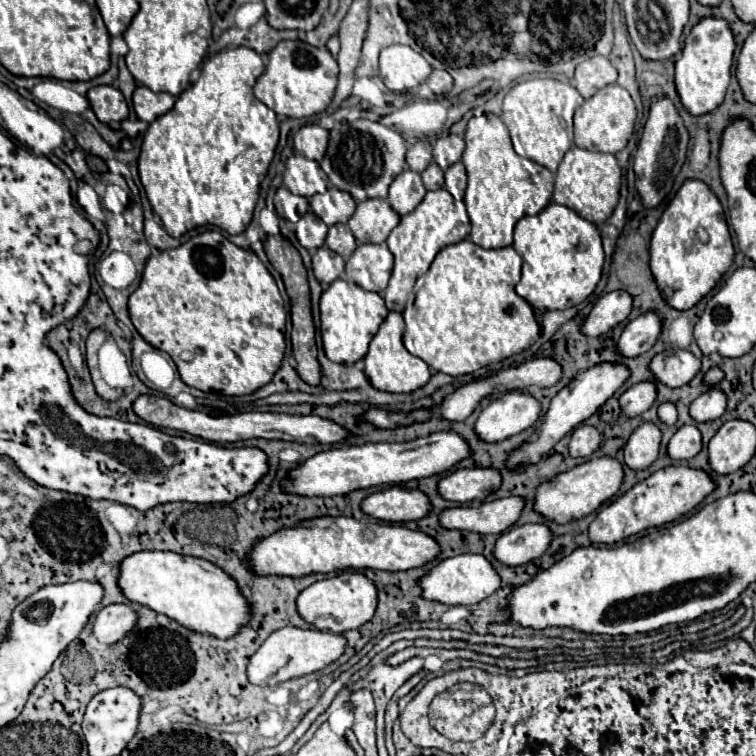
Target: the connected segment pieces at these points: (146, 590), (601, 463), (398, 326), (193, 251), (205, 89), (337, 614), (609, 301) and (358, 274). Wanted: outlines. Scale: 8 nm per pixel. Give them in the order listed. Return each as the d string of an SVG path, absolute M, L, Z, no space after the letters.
M140 551L124 559L118 583L130 601L168 615L180 625L202 635L230 639L238 635L252 617L250 601L242 595L236 579L206 559L172 551Z
M606 455L596 457L556 475L552 481L542 483L536 491L534 509L556 523L568 523L572 519L580 519L584 515L594 513L602 503L606 503L612 495L618 493L622 481L624 481L624 465L618 459Z
M392 311L384 319L384 323L380 325L378 333L374 335L374 339L370 343L370 351L364 357L364 363L366 363L364 373L366 373L368 381L372 383L372 387L376 387L380 391L386 391L386 393L412 393L412 391L424 387L428 383L430 375L432 375L430 367L422 359L418 359L418 357L414 357L406 351L406 347L402 343L402 335L404 335L402 313Z
M220 231L200 233L176 249L152 255L146 261L140 287L128 301L136 331L152 347L166 351L188 387L220 391L224 395L250 395L268 385L280 369L286 351L286 309L278 285L254 251L230 243Z
M248 47L226 49L202 65L198 81L176 97L172 111L150 123L142 139L138 159L140 181L154 213L160 215L164 229L174 239L180 239L186 231L200 225L216 225L230 235L244 233L250 225L258 201L260 181L268 171L278 145L276 113L252 93L252 87L262 73L264 61L256 51Z
M344 571L336 577L316 581L308 589L304 589L300 593L296 605L298 605L302 619L306 623L314 625L316 629L344 633L344 631L362 627L364 623L368 623L374 617L376 605L378 605L378 591L376 591L376 585L364 573Z
M610 291L602 295L592 307L582 331L590 337L608 333L618 323L626 321L632 311L632 295L628 291Z
M386 243L360 245L346 261L346 279L360 285L366 291L382 293L388 285L394 265L394 255Z

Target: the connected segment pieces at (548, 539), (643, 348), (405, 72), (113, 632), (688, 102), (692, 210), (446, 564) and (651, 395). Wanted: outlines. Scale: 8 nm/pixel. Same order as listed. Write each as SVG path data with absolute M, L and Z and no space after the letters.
M526 523L508 529L496 541L496 559L504 565L526 565L546 553L552 543L552 529L546 523Z
M646 311L640 317L632 319L624 331L622 337L618 341L618 351L624 357L636 357L646 353L648 349L652 349L652 345L656 343L656 339L662 333L662 317L658 315L658 311Z
M390 45L380 53L380 77L390 91L414 89L430 73L430 63L408 45Z
M124 603L104 607L94 621L94 637L102 645L114 645L132 633L138 625L138 613Z
M702 17L692 27L684 43L682 57L678 57L676 61L676 89L678 89L682 105L692 115L714 111L724 101L724 95L730 83L730 67L732 67L734 49L736 49L734 33L726 19Z
M686 179L672 201L666 205L652 233L650 267L662 297L668 305L680 311L694 307L714 289L714 285L732 265L732 259L734 245L718 197L704 181Z
M458 555L440 561L422 581L422 593L426 599L446 605L474 605L500 589L500 575L484 555Z
M640 381L628 387L620 397L620 407L626 417L638 417L646 409L650 409L656 401L656 383L654 381Z

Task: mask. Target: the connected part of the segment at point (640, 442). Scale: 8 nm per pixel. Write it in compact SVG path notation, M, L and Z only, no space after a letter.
M650 421L642 423L628 439L624 463L632 469L646 469L650 463L656 461L660 453L660 441L662 441L660 427Z

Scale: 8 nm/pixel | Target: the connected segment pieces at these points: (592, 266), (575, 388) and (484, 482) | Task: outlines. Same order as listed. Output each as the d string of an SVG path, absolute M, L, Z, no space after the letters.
M550 203L534 217L522 217L514 227L514 245L522 257L522 279L516 293L534 309L568 309L582 303L598 285L604 265L600 231L572 209Z
M598 363L592 365L586 371L580 371L558 395L552 399L548 413L544 415L544 421L540 425L540 435L536 441L524 443L518 451L514 451L508 459L510 467L520 467L520 465L530 465L538 463L542 455L546 455L568 431L572 431L576 425L584 423L590 415L594 415L630 377L630 369L624 363Z
M458 469L446 475L438 483L438 491L444 499L468 503L468 501L484 501L488 495L498 491L502 485L500 471L488 469Z

